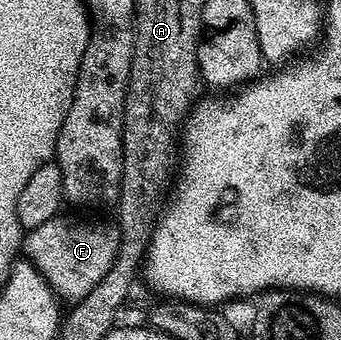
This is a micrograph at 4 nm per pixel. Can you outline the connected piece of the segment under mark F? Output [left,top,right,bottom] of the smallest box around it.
[21,214,121,304]

